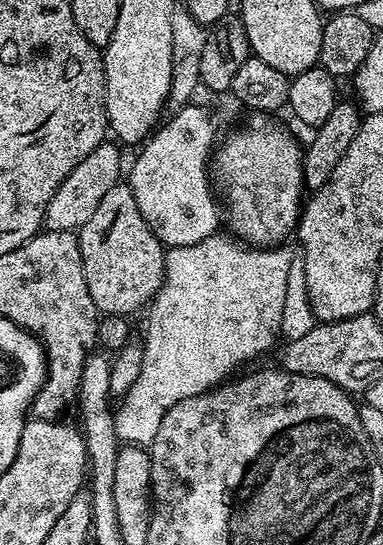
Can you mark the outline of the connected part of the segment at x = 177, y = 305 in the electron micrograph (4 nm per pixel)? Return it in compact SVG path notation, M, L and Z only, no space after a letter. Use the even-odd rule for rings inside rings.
M223 235L211 236L194 246L167 249L164 281L146 312L148 333L142 336L142 374L138 374L134 386L130 386L130 390L114 408L116 433L125 445L150 446L170 406L182 402L182 398L194 398L225 383L233 373L240 370L235 368L270 351L272 343L280 336L286 278L290 274L293 249L288 249L288 246L241 246L235 239Z

